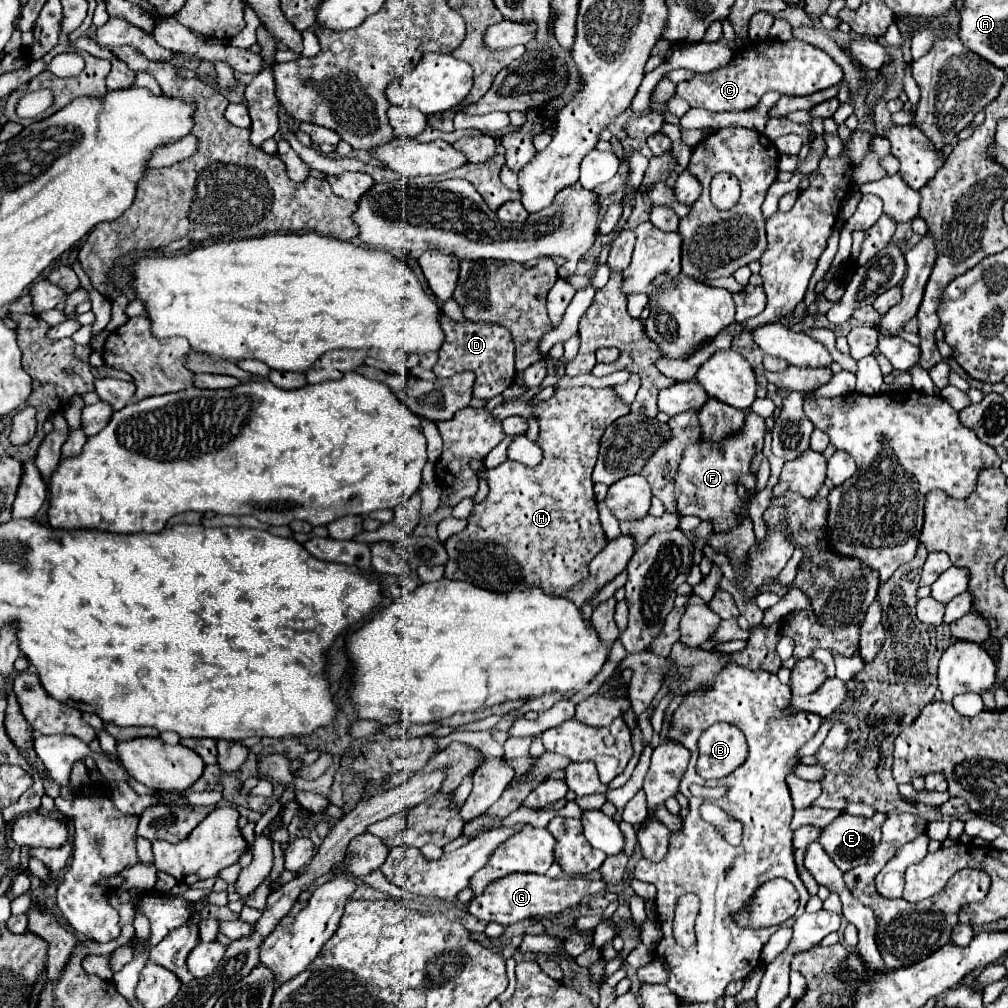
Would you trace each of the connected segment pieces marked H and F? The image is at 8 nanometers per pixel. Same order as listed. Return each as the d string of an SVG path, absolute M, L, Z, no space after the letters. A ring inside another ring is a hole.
M592 387L556 391L540 405L516 399L495 407L492 416L500 421L513 415L538 419L538 445L544 451L544 461L532 469L508 459L488 471L488 497L474 507L468 527L444 543L448 551L444 577L468 581L490 591L514 591L538 585L546 593L560 595L584 581L590 573L590 561L608 543L592 491L592 469L600 437L612 421L628 411L630 405L616 399L612 389Z
M748 413L740 435L728 437L716 445L710 445L708 441L698 441L688 445L676 475L678 511L682 515L698 515L704 521L710 519L716 531L726 531L738 521L738 517L746 517L748 515L746 503L738 499L736 483L740 477L740 483L746 483L746 489L754 491L756 477L750 473L748 465L754 453L762 451L764 433L766 433L764 419L756 413Z

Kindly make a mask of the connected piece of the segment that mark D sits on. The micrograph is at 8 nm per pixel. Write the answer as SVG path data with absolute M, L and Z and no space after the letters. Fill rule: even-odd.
M442 315L440 325L446 333L446 341L438 351L438 361L434 365L434 373L438 377L452 377L456 373L472 371L476 375L474 381L474 393L476 399L490 399L494 395L500 395L516 377L514 367L514 343L510 337L510 331L496 323L456 323L450 317Z

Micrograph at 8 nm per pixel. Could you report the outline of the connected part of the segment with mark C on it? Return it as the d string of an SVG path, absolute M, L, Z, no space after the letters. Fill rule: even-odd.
M766 39L736 51L732 61L724 67L718 67L710 73L694 73L692 79L678 83L676 95L688 101L690 107L702 107L708 111L742 111L754 107L768 91L802 97L838 85L842 75L842 67L838 67L838 63L826 51L810 43L798 39Z

